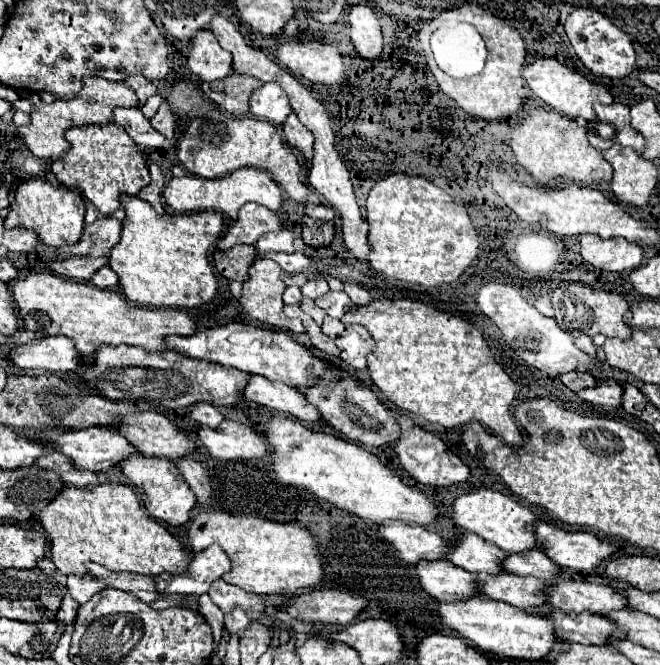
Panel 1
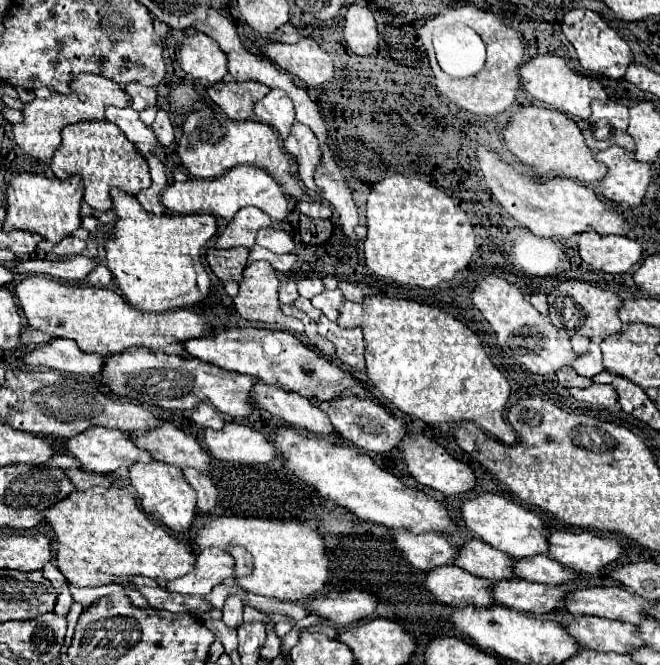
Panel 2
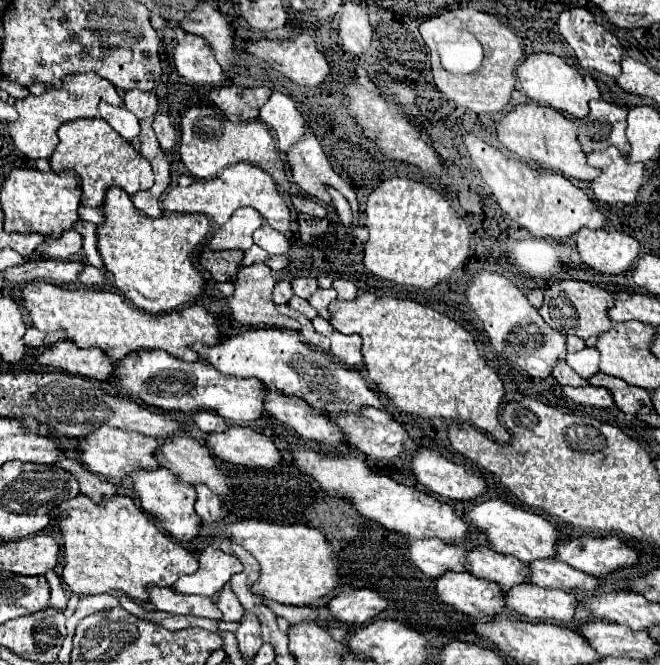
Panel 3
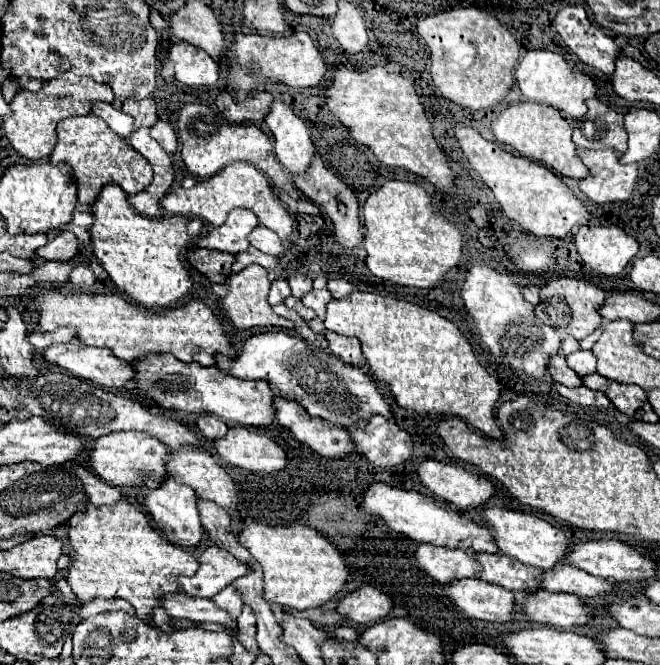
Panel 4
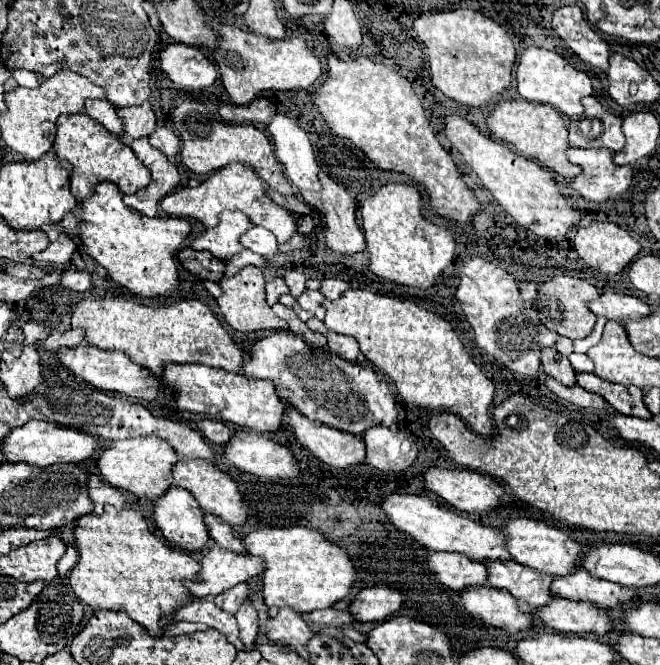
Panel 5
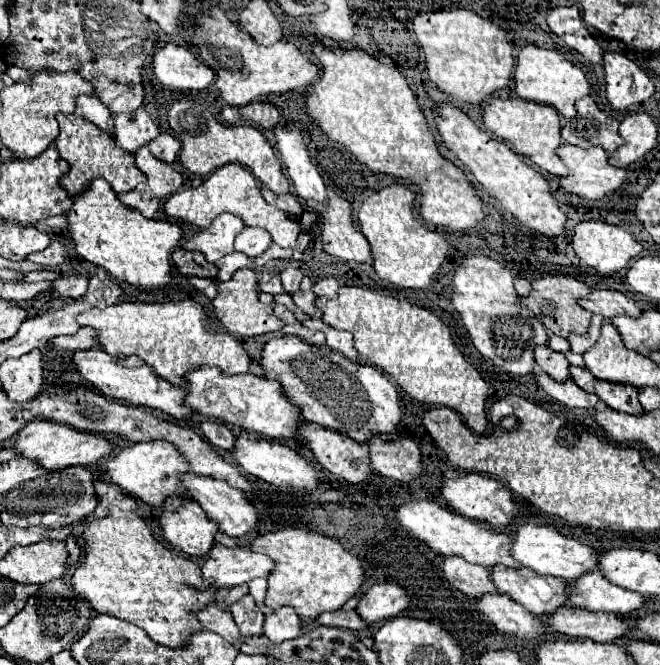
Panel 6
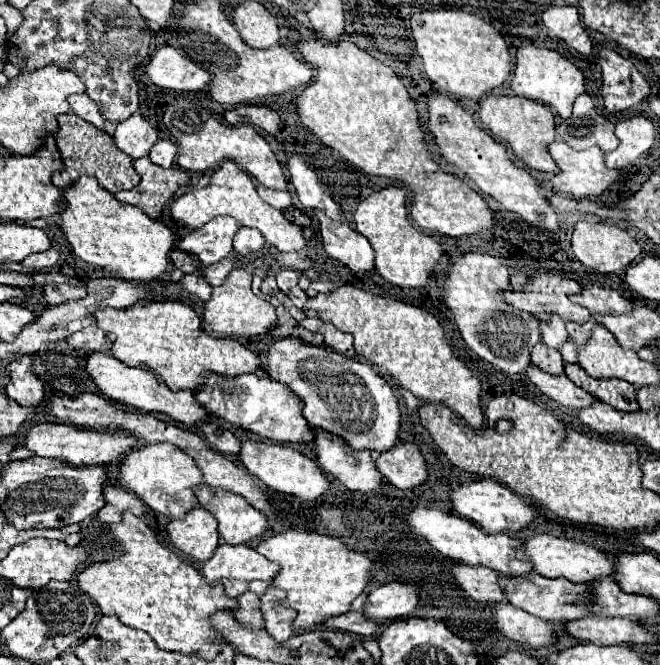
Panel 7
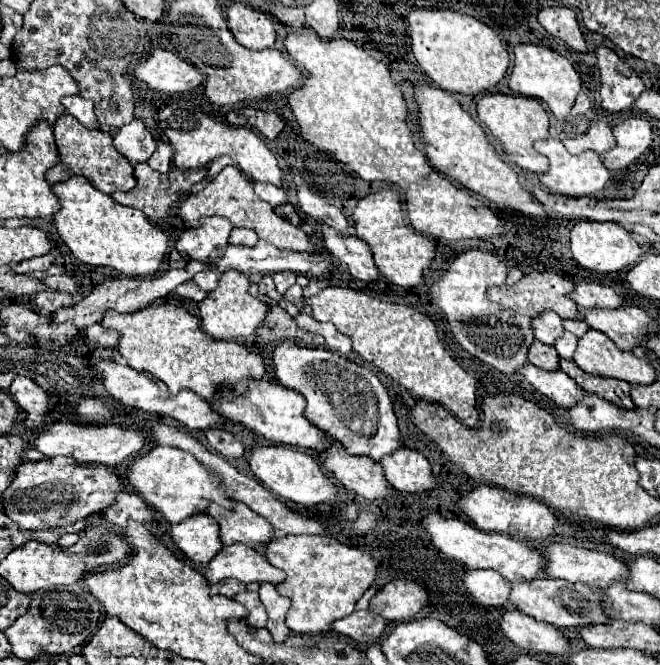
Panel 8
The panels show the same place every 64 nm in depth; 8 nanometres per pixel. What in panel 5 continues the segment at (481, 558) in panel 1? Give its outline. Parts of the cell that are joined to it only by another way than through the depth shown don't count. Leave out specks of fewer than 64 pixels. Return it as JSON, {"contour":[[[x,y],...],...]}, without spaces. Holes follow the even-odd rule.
{"contour":[[[490,560],[484,562],[488,570],[488,584],[508,590],[512,596],[530,604],[530,608],[544,606],[550,600],[552,576],[524,568],[516,560]]]}

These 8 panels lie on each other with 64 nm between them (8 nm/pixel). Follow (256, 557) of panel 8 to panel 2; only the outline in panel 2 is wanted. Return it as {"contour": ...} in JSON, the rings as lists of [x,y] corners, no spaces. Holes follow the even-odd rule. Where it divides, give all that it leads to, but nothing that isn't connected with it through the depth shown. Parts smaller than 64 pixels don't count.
{"contour":[[[204,548],[196,558],[196,568],[186,576],[170,580],[166,590],[172,594],[208,596],[210,590],[234,574],[234,558],[220,548]]]}

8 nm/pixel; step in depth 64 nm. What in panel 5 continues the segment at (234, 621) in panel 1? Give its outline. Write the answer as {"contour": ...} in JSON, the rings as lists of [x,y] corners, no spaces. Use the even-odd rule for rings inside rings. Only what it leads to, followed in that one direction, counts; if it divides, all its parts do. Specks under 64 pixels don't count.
{"contour":[[[236,584],[236,586],[232,586],[230,590],[226,590],[226,592],[222,592],[220,596],[216,596],[214,602],[216,602],[216,606],[220,606],[222,610],[234,614],[246,598],[248,598],[248,586]]]}

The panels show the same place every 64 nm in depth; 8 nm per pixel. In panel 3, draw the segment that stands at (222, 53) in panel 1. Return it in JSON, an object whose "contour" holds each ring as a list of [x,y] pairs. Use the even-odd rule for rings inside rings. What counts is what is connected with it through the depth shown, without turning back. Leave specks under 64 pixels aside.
{"contour":[[[188,34],[174,48],[174,66],[188,84],[220,84],[224,80],[224,70],[202,36]]]}

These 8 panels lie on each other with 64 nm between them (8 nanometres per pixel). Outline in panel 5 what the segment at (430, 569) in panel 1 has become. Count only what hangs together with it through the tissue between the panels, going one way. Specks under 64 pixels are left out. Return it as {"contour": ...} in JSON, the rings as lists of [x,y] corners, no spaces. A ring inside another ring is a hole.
{"contour":[[[466,586],[458,592],[462,606],[478,620],[504,628],[506,632],[528,630],[532,616],[518,610],[516,598],[506,590],[492,586]]]}

